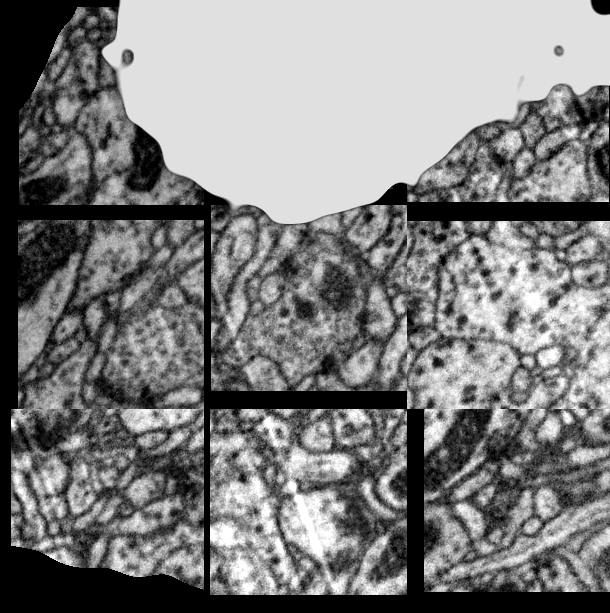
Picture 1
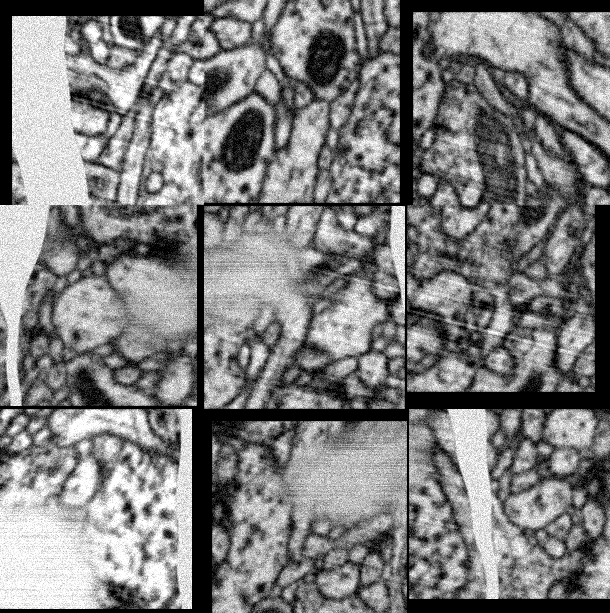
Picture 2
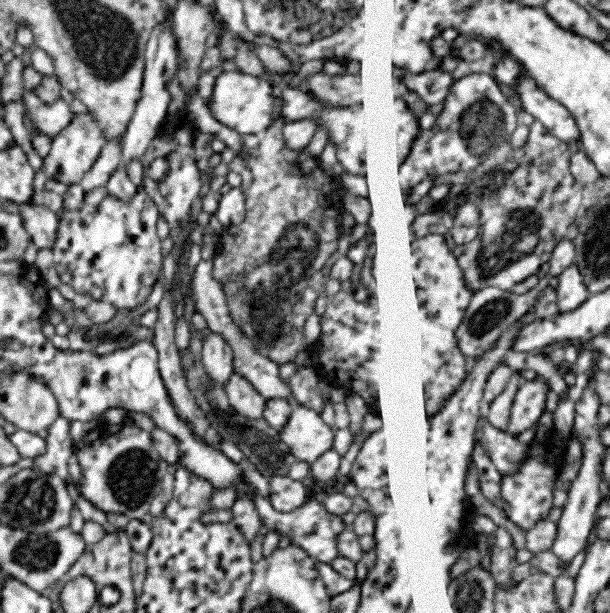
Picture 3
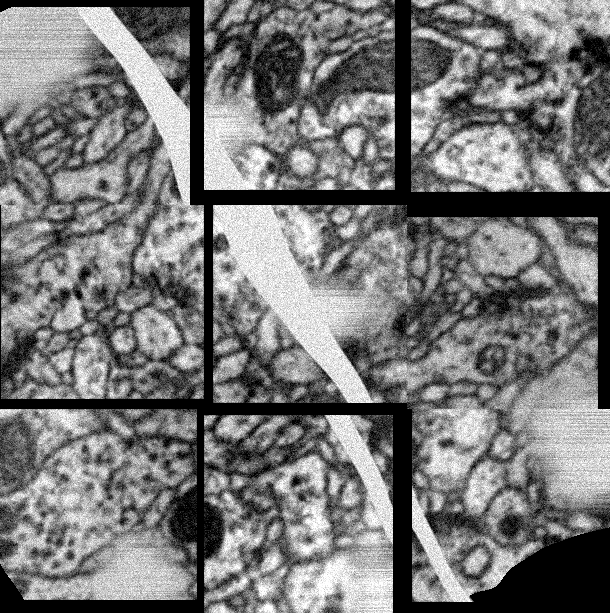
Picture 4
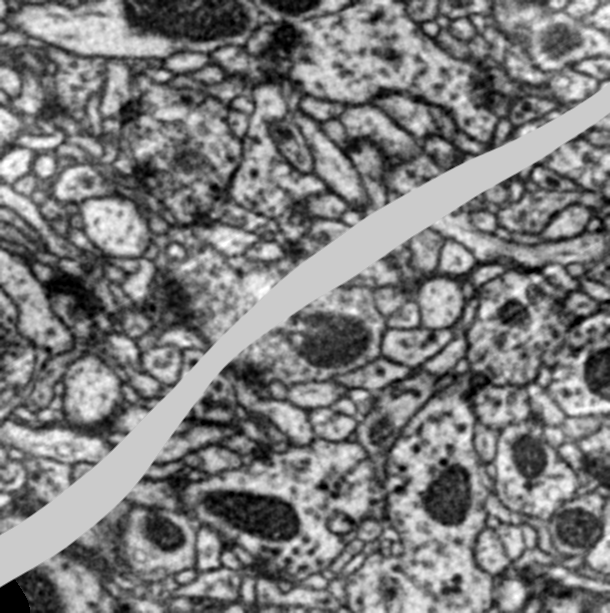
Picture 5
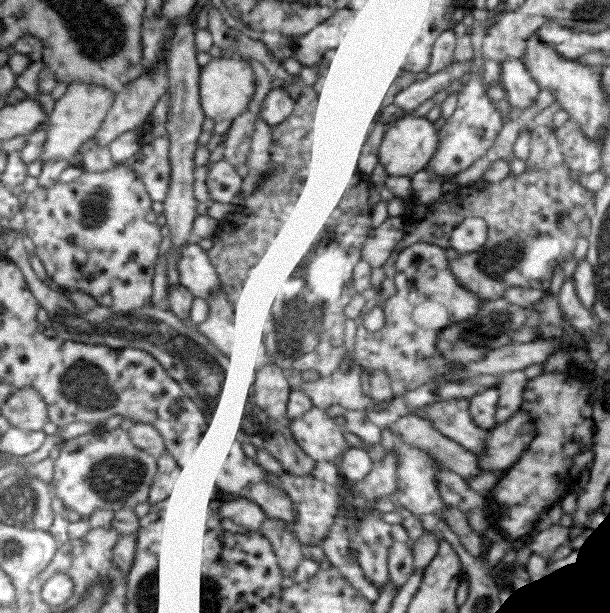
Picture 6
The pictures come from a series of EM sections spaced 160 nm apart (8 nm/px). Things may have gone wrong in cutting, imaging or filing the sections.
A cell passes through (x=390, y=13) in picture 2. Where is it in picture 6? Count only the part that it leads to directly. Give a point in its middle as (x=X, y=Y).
(x=221, y=331)

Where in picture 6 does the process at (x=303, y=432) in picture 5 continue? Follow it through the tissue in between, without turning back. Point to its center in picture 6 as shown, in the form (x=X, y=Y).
(x=196, y=275)

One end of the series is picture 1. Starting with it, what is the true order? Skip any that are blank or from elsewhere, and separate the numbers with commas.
1, 5, 6, 3, 4, 2

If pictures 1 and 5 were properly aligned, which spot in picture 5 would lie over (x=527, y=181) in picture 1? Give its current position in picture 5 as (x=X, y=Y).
(x=528, y=456)

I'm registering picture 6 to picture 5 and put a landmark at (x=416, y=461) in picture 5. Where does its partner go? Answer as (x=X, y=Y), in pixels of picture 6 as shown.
(x=133, y=369)

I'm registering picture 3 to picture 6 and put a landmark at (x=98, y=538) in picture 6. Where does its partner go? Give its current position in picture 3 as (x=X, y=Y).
(x=112, y=546)

